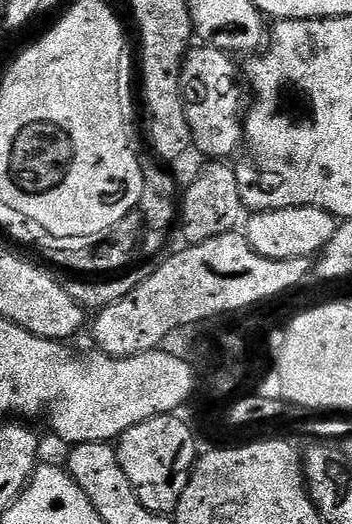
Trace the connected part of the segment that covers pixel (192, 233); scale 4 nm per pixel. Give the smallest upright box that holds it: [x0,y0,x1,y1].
[180,159,244,245]

